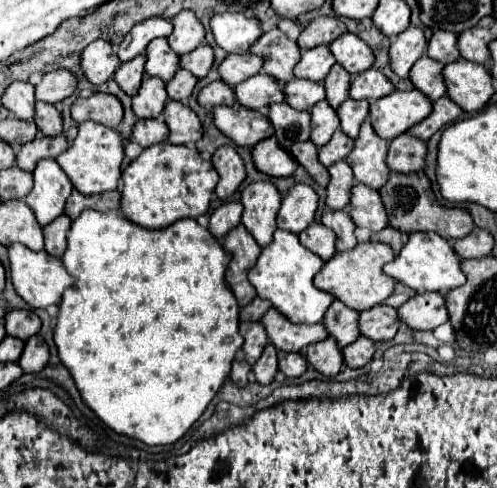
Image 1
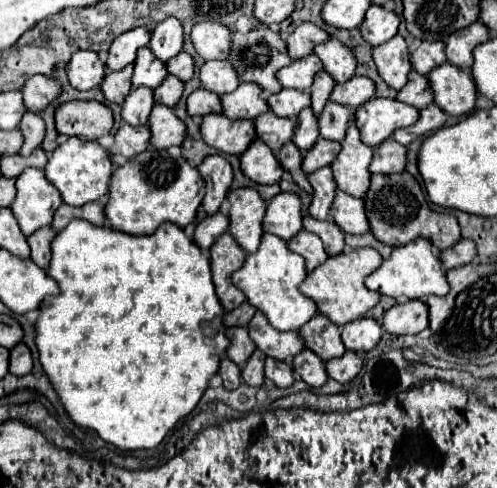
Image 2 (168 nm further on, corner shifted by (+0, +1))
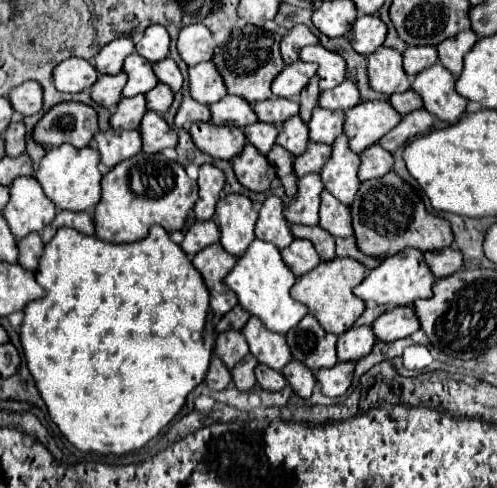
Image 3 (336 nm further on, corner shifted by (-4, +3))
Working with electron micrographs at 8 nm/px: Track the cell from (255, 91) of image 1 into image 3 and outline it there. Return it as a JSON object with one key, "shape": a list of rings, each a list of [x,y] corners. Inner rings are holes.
{"shape":[[[227,94],[219,102],[211,104],[211,114],[215,124],[229,124],[229,126],[239,126],[245,128],[247,124],[257,122],[257,114],[253,112],[253,106],[247,100],[241,100],[241,96]]]}

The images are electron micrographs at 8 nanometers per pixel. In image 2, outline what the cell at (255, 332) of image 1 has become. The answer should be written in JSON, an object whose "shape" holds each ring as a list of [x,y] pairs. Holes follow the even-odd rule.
{"shape":[[[227,328],[227,338],[231,340],[229,350],[227,350],[227,358],[231,362],[235,362],[239,368],[245,366],[245,362],[249,360],[249,356],[255,350],[253,340],[249,338],[247,330],[245,328]]]}

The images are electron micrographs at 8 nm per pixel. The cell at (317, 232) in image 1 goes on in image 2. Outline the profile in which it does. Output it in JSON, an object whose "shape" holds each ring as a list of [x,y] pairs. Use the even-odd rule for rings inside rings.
{"shape":[[[301,230],[293,240],[289,240],[287,248],[305,258],[307,272],[321,266],[327,260],[327,254],[325,254],[325,250],[321,246],[321,240],[315,234],[309,234],[305,230]]]}

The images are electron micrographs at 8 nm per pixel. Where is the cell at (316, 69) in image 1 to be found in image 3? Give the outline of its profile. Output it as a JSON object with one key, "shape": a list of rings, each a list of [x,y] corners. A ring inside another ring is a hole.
{"shape":[[[293,62],[289,66],[285,66],[285,70],[273,80],[273,94],[275,96],[283,96],[283,98],[297,98],[301,88],[305,88],[305,84],[309,84],[309,80],[315,76],[317,72],[317,64],[313,62]]]}

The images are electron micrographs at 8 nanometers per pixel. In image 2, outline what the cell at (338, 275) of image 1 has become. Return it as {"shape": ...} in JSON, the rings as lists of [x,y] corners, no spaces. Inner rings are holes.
{"shape":[[[357,248],[349,254],[343,252],[337,256],[329,256],[327,262],[307,274],[299,290],[317,304],[317,312],[327,316],[335,326],[345,326],[347,322],[363,318],[379,302],[381,296],[365,290],[363,282],[373,270],[377,270],[377,266],[381,266],[381,262],[383,258],[373,248]]]}

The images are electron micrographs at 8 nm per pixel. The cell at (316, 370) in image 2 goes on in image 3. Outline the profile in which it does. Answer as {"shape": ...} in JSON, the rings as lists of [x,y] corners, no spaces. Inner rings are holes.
{"shape":[[[291,360],[283,370],[285,380],[291,384],[291,388],[301,396],[301,398],[309,398],[313,394],[313,388],[317,386],[315,374],[309,372],[309,368],[305,368],[303,364],[295,364],[295,360]]]}

